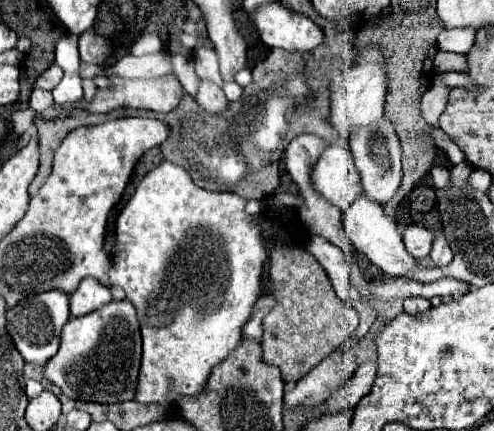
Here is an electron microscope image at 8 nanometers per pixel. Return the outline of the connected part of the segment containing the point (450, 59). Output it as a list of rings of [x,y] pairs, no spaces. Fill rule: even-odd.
[[[440,50],[434,58],[434,66],[438,72],[464,72],[466,70],[466,58],[462,54]]]

